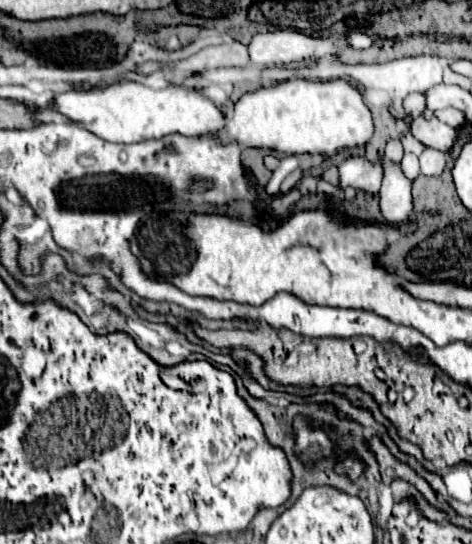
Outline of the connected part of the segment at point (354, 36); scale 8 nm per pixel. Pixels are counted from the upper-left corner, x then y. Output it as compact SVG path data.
M351 33L349 35L349 45L353 45L355 49L367 49L367 47L371 47L371 43L373 43L373 39L365 33Z

